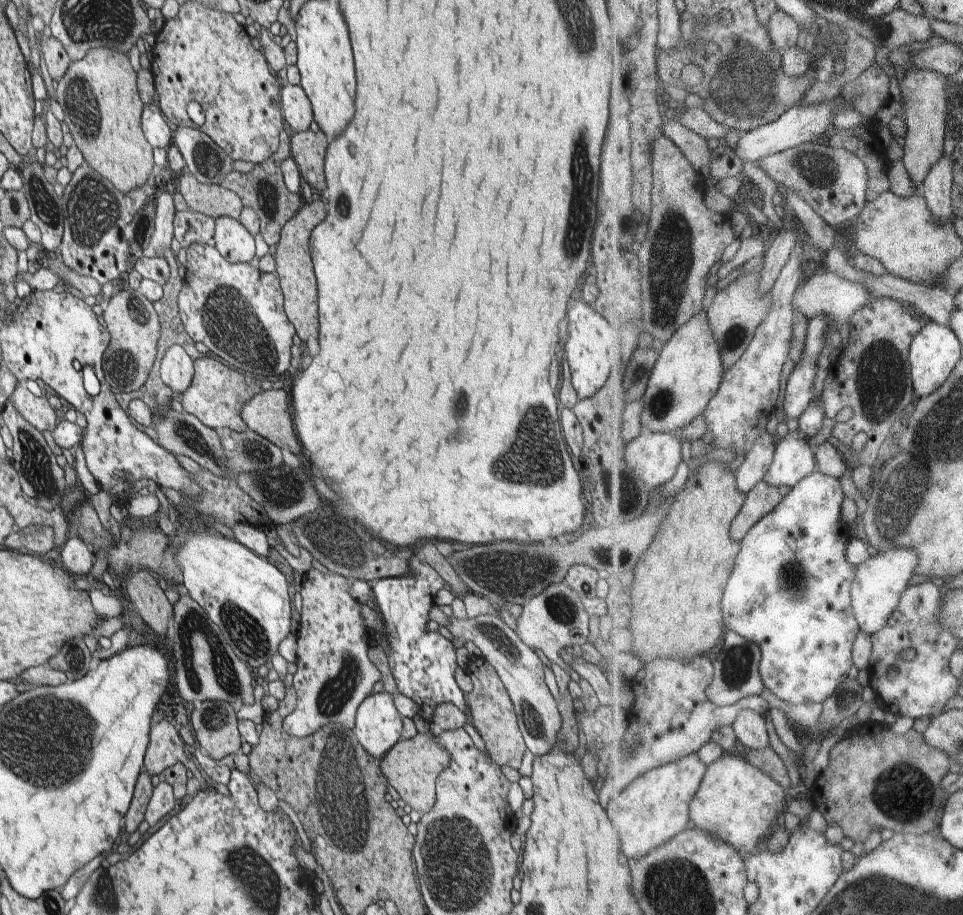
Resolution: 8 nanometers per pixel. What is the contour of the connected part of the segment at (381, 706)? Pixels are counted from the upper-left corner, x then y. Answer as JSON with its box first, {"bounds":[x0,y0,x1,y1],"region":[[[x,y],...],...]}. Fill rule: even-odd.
{"bounds":[353,691,403,760],"region":[[[385,691],[372,694],[358,708],[353,729],[354,737],[369,756],[381,760],[401,740],[403,718],[395,708],[392,695]]]}

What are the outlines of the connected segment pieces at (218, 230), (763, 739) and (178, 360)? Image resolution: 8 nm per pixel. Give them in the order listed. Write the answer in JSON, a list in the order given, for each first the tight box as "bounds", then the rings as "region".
[{"bounds":[211,217,255,263],"region":[[[229,217],[215,220],[211,244],[230,263],[249,263],[255,258],[255,238],[239,221]]]},{"bounds":[734,710,772,749],"region":[[[744,710],[740,719],[734,724],[739,740],[750,749],[764,749],[770,747],[772,738],[768,730],[768,720],[756,710]]]},{"bounds":[161,344,194,396],"region":[[[174,344],[161,361],[162,381],[173,391],[174,396],[184,393],[194,375],[193,361],[186,350]]]}]

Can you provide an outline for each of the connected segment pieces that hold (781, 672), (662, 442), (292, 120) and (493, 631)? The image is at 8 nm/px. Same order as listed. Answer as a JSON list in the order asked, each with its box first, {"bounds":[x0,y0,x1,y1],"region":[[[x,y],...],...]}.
[{"bounds":[724,471,863,705],"region":[[[821,471],[808,476],[797,488],[793,489],[791,495],[784,500],[780,507],[766,516],[743,541],[743,552],[740,554],[737,566],[730,580],[724,608],[726,608],[726,620],[728,629],[734,630],[748,640],[760,643],[762,646],[763,660],[761,663],[761,672],[770,689],[778,698],[792,705],[807,703],[825,704],[832,696],[839,692],[839,689],[850,678],[850,672],[856,665],[855,647],[863,631],[859,618],[855,612],[855,583],[858,579],[860,568],[849,560],[849,549],[854,540],[853,529],[846,520],[844,520],[844,502],[846,502],[846,490],[844,490],[845,480],[840,479]]]},{"bounds":[627,432,684,488],"region":[[[651,432],[641,435],[627,447],[631,468],[652,488],[676,478],[684,462],[682,438],[676,433]]]},{"bounds":[280,83,314,133],"region":[[[283,83],[280,105],[282,117],[286,124],[296,133],[310,129],[314,120],[310,100],[300,85]]]},{"bounds":[452,615,562,757],"region":[[[479,615],[474,619],[462,619],[462,622],[454,622],[452,626],[452,632],[460,632],[460,636],[466,640],[471,641],[474,645],[478,644],[481,657],[483,657],[493,668],[496,670],[500,681],[504,684],[511,702],[513,703],[516,715],[518,716],[517,724],[522,734],[527,751],[532,752],[532,755],[540,757],[548,755],[550,750],[553,750],[555,746],[556,736],[562,727],[562,716],[557,708],[557,702],[555,702],[548,686],[545,682],[544,665],[537,656],[537,652],[530,649],[515,632],[509,628],[505,622],[496,615]]]}]

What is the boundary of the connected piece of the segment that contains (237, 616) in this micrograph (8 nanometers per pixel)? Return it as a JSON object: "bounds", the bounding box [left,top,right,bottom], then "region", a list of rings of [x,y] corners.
{"bounds":[174,525,293,669],"region":[[[196,525],[185,533],[189,535],[175,550],[174,559],[182,571],[183,584],[192,601],[195,601],[220,628],[220,632],[227,636],[236,656],[250,669],[259,668],[271,662],[271,657],[278,653],[279,642],[292,632],[293,604],[288,594],[289,583],[284,574],[270,564],[268,559],[260,558],[236,540],[209,534],[207,531],[205,527]]]}

